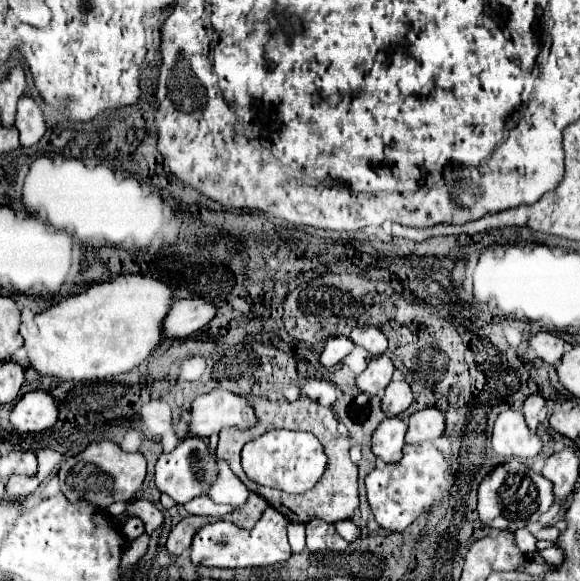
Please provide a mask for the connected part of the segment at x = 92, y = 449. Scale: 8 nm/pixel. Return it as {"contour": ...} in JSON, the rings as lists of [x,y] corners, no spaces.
{"contour":[[[112,441],[90,443],[82,453],[70,457],[60,467],[60,485],[62,493],[76,501],[76,499],[90,499],[100,509],[106,509],[114,501],[130,501],[140,491],[142,481],[146,477],[146,459],[142,453],[126,453]]]}

